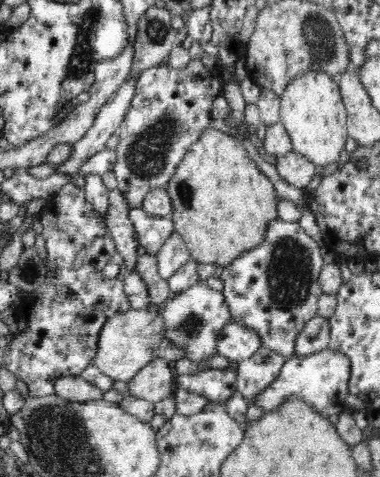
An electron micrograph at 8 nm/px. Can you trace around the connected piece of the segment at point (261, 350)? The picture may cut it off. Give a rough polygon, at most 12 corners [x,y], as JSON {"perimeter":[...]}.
{"perimeter":[[261,345],[238,363],[236,390],[249,406],[277,378],[286,359]]}

